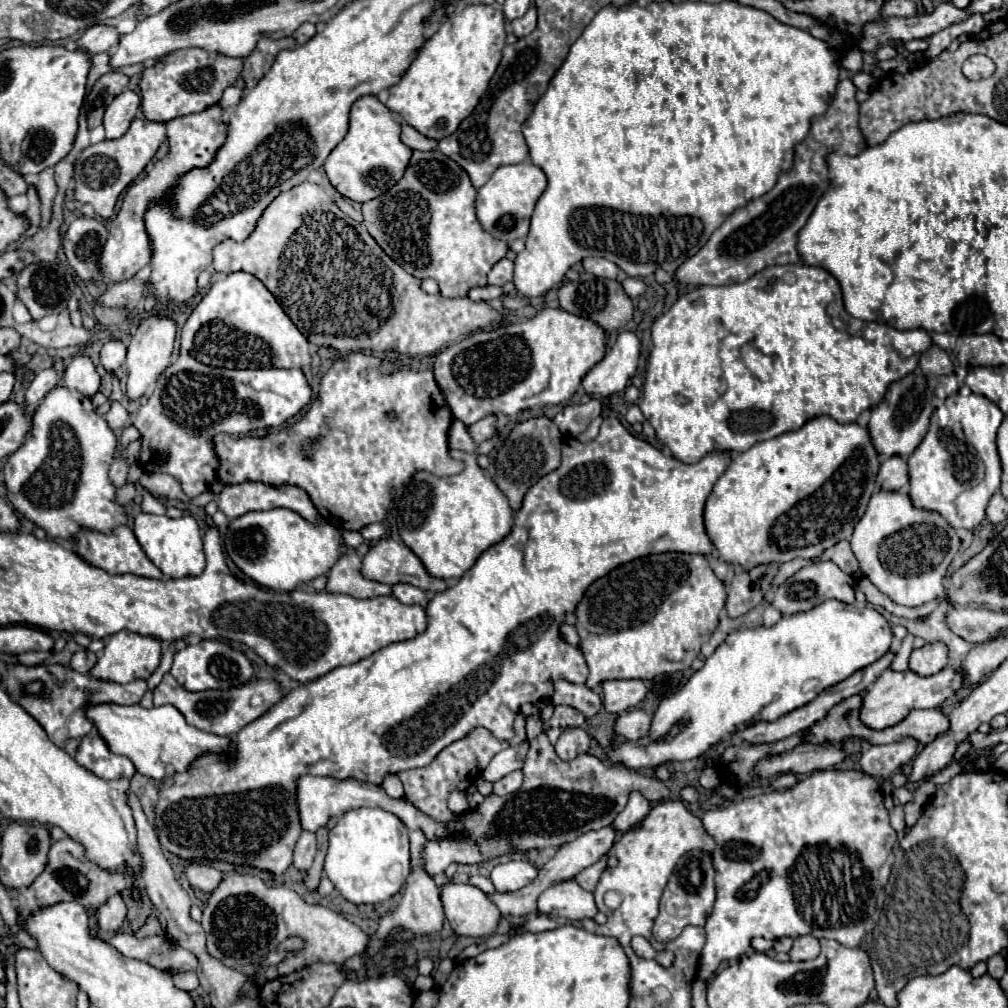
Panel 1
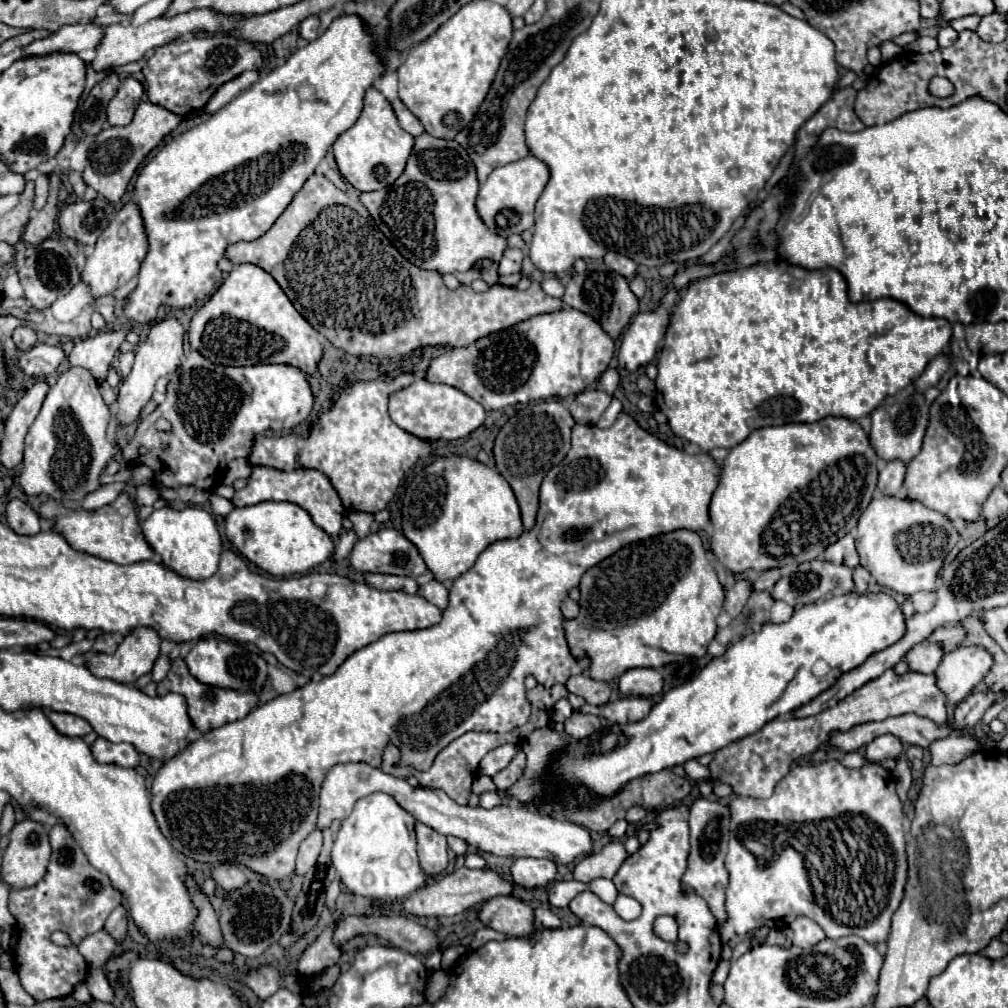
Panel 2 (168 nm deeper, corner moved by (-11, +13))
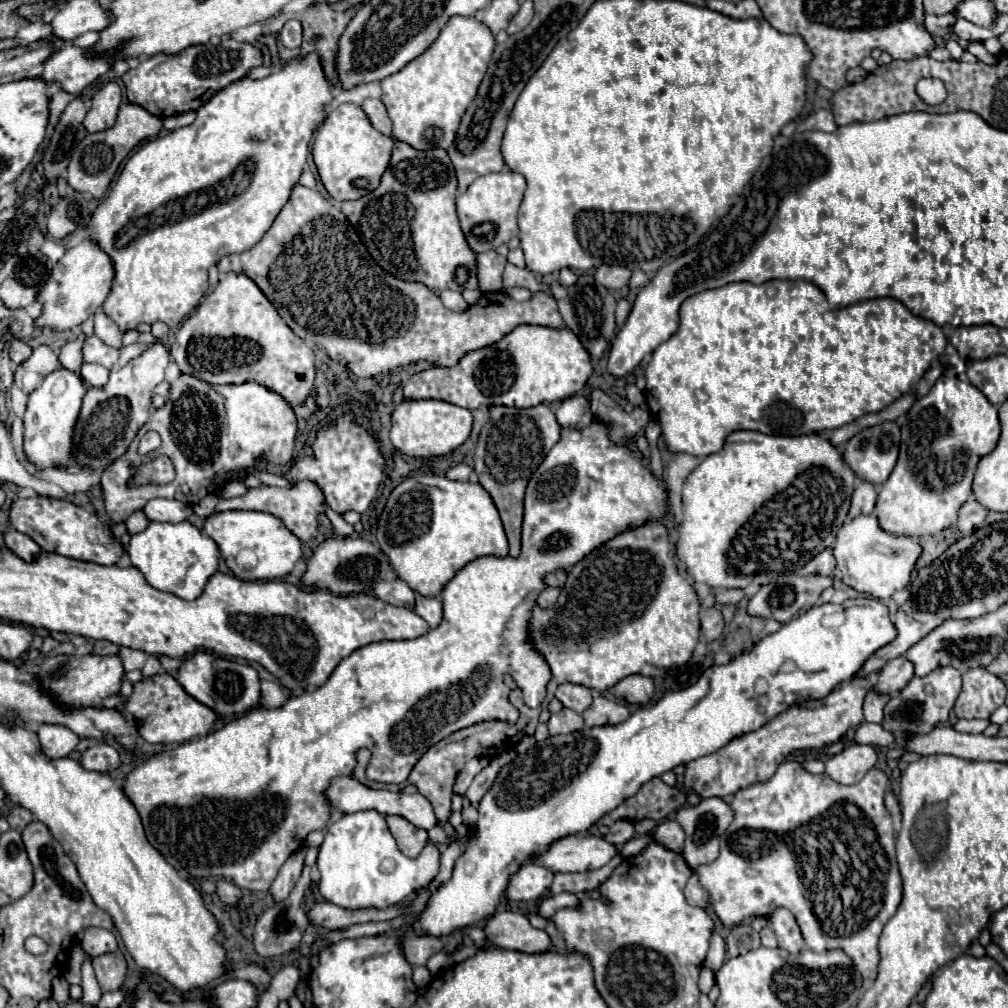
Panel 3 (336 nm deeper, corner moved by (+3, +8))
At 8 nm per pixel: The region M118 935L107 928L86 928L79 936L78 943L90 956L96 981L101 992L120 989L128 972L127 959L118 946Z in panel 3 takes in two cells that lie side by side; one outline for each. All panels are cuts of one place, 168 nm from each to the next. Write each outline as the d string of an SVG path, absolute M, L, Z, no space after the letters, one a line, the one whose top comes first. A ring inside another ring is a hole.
M90 927L86 928L79 936L78 943L82 945L85 951L91 958L97 958L102 954L119 951L118 935L116 932L107 928Z
M121 951L102 954L91 958L96 981L101 992L114 992L120 989L128 972L127 959Z

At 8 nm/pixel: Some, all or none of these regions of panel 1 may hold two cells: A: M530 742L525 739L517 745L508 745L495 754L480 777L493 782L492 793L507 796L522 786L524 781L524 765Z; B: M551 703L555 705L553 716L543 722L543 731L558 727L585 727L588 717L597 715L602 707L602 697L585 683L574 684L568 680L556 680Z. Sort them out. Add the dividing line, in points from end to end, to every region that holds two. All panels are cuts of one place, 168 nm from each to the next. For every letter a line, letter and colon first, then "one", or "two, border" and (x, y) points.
A: two, border (522, 770), (520, 768), (514, 769), (493, 782)
B: two, border (555, 705), (571, 705), (587, 717)

